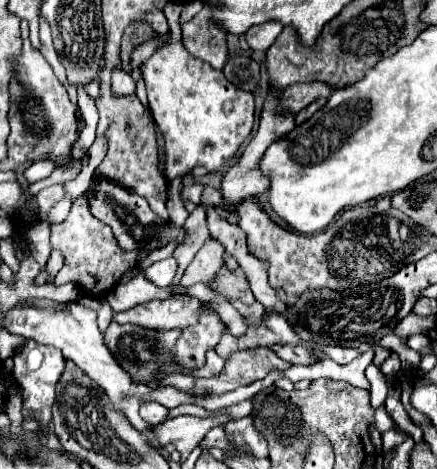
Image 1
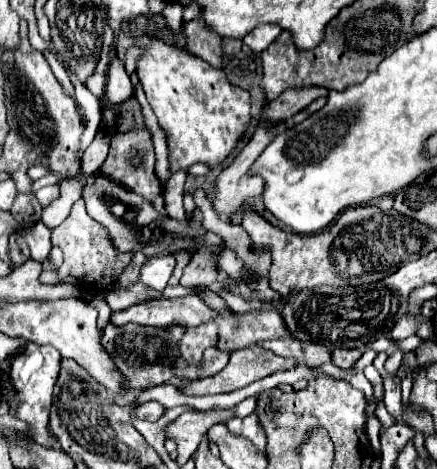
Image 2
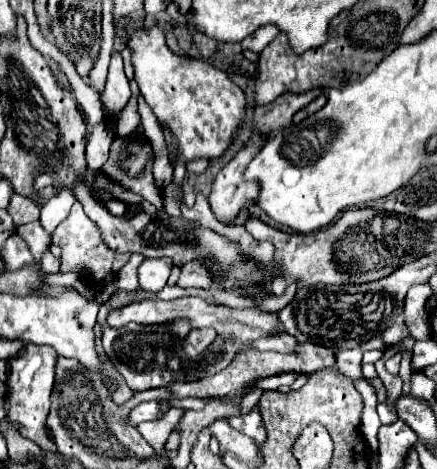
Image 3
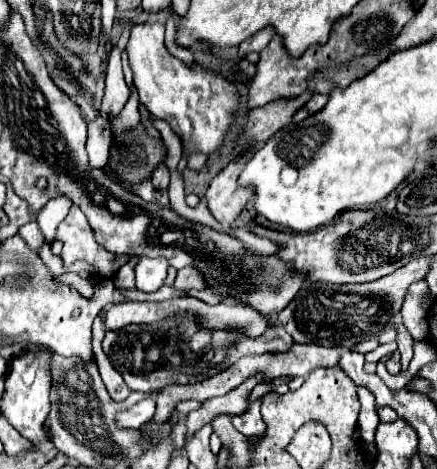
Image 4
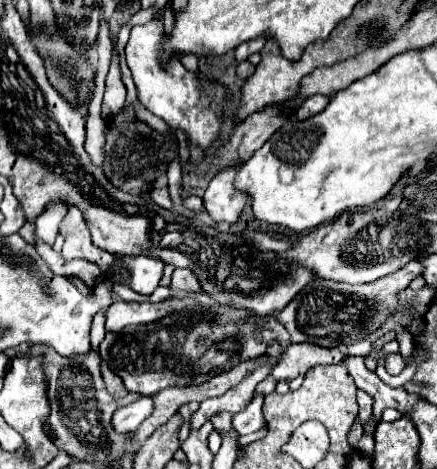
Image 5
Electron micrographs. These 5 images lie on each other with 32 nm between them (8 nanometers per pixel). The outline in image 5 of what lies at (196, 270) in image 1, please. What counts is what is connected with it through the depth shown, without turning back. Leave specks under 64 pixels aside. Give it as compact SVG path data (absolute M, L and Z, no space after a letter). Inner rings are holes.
M176 270L172 276L170 288L172 290L192 290L192 292L202 290L202 286L200 286L200 282L192 270Z

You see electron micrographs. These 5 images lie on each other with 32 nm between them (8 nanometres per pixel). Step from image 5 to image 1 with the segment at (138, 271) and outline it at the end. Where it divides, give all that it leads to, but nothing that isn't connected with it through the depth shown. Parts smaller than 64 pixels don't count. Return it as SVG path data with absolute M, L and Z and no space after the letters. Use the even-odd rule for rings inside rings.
M166 258L166 260L154 262L150 268L144 270L144 274L146 274L146 278L152 280L154 284L158 284L158 286L168 286L168 284L172 284L172 280L174 280L174 276L176 276L176 270L178 270L176 258Z

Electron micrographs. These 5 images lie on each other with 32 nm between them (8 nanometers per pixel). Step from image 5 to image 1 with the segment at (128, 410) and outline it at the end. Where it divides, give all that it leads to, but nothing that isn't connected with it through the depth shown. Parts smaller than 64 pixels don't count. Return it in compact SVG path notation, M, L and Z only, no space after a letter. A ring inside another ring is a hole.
M146 402L140 408L140 416L148 422L148 424L160 424L168 420L168 408L158 404L158 402Z

